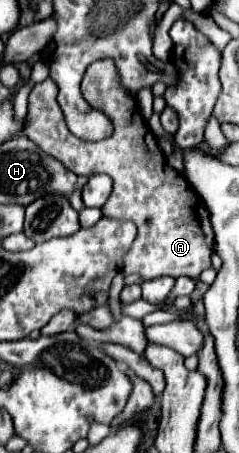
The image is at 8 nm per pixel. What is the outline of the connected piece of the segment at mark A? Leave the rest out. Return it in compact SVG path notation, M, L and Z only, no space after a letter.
M98 60L86 70L82 94L86 102L92 102L94 108L106 112L114 122L114 134L108 140L84 142L68 130L56 100L58 86L50 78L36 84L30 92L28 128L24 128L24 134L74 174L108 174L112 178L112 194L102 206L102 216L132 220L138 228L136 240L124 258L124 276L138 274L142 280L162 276L198 278L200 272L212 264L210 254L214 250L214 232L208 220L208 210L202 206L202 198L186 182L184 174L168 164L156 136L140 114L138 100L120 84L114 60Z

